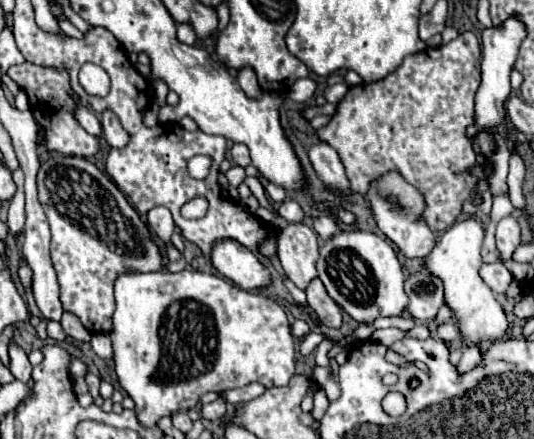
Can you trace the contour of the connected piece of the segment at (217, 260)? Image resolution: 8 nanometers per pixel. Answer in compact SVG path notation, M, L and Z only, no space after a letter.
M221 241L211 253L211 263L219 273L231 279L235 285L253 291L263 289L271 283L271 271L261 263L261 259L245 249L237 241Z

